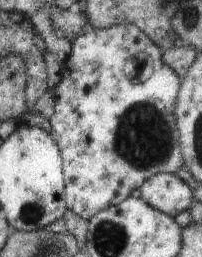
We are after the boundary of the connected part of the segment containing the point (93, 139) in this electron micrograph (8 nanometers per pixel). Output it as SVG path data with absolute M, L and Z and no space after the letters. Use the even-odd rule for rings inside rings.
M113 25L89 29L72 37L72 51L60 69L61 80L51 90L54 113L51 134L63 158L67 208L85 220L118 205L131 192L159 173L175 173L183 167L182 143L174 110L182 79L167 66L162 49L133 25Z

